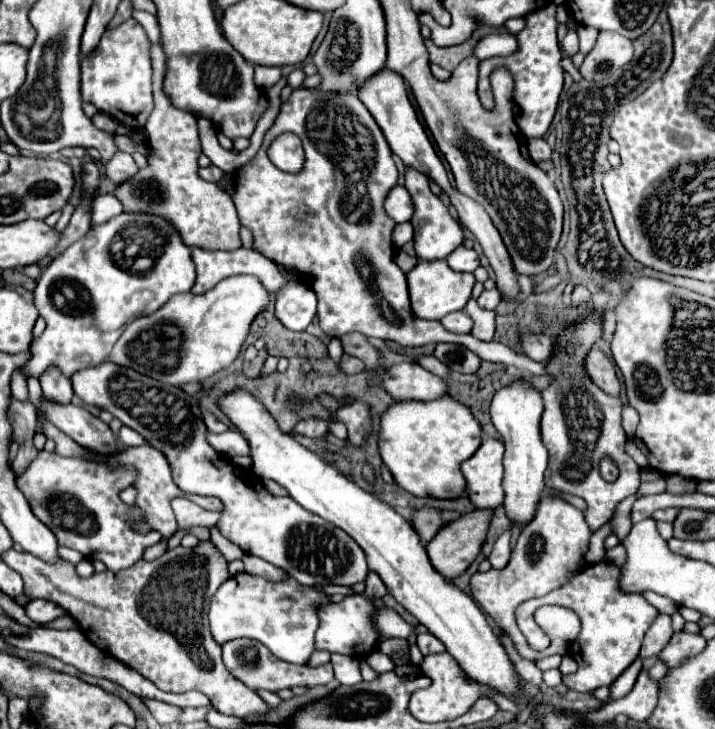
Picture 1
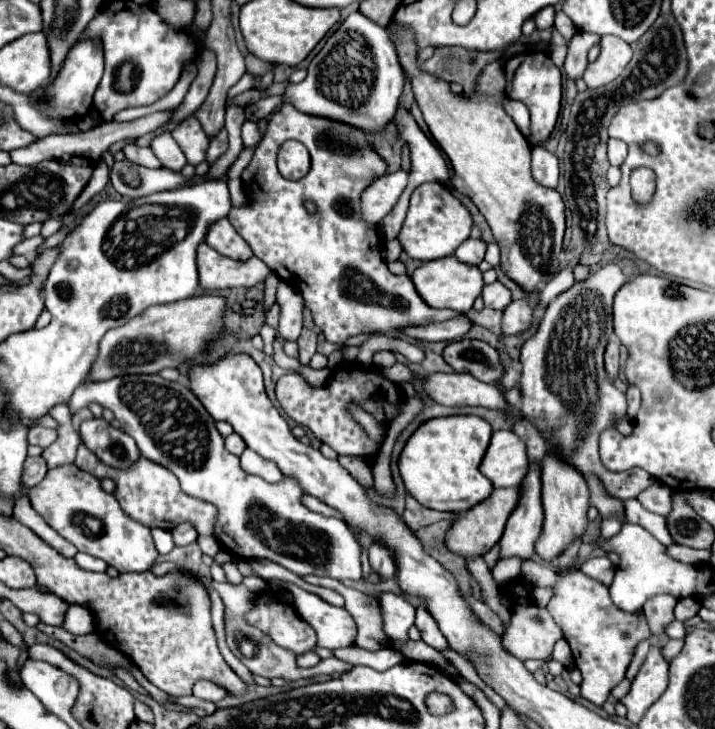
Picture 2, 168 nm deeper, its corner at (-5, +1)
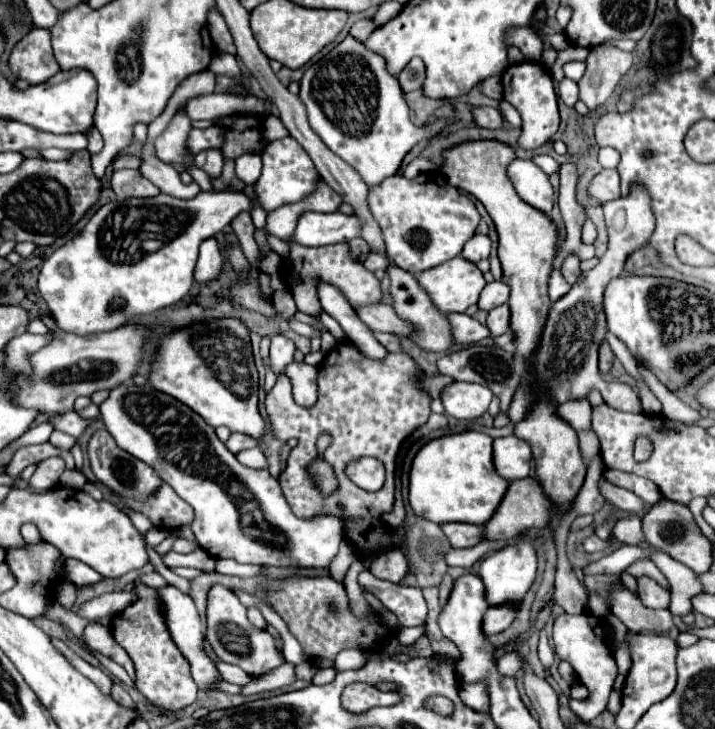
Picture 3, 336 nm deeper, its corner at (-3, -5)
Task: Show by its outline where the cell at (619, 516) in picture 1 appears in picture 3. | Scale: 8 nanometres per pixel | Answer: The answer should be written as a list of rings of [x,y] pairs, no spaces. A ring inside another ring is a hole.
[[[580,431],[578,441],[580,441],[580,451],[582,451],[582,457],[584,457],[584,463],[590,465],[594,455],[598,455],[598,439],[592,431]]]

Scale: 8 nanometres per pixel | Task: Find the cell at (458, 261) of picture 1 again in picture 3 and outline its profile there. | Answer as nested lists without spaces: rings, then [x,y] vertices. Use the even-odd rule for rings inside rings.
[[[474,235],[462,249],[462,257],[470,263],[478,263],[480,259],[488,259],[490,239],[486,235]]]

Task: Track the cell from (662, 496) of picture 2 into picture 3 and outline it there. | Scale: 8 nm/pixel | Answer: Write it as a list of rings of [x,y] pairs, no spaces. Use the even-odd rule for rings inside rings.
[[[600,479],[600,493],[604,495],[604,499],[612,505],[616,505],[618,509],[622,511],[630,511],[630,513],[640,513],[644,511],[646,503],[644,499],[640,499],[636,493],[628,491],[628,489],[622,489],[622,487],[616,487],[604,479]]]

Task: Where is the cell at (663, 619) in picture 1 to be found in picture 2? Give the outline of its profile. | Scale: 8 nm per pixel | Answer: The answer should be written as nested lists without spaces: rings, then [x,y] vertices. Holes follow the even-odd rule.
[[[658,595],[658,597],[650,597],[650,601],[646,601],[646,605],[642,609],[644,609],[644,615],[648,619],[652,633],[664,633],[664,625],[674,621],[676,601],[678,599],[670,597],[670,595]]]

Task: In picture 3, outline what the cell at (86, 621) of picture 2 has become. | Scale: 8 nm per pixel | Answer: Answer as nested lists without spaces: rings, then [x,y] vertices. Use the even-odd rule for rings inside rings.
[[[90,623],[86,625],[84,633],[82,633],[86,645],[92,649],[92,651],[98,651],[102,653],[104,657],[110,657],[112,661],[116,661],[118,665],[122,665],[126,669],[126,673],[134,679],[134,665],[132,665],[132,659],[128,657],[128,653],[112,639],[112,633],[108,627],[100,625],[100,623]]]

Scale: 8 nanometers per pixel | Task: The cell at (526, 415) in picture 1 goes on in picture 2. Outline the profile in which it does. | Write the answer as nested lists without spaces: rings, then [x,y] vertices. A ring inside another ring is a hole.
[[[530,463],[530,471],[522,481],[520,503],[510,515],[500,539],[500,557],[520,557],[522,561],[534,555],[534,543],[542,533],[542,481],[540,465]]]

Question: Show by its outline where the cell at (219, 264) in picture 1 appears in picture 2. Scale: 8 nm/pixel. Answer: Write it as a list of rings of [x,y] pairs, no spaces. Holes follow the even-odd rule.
[[[206,243],[198,247],[198,275],[202,289],[230,289],[230,287],[254,287],[262,283],[272,271],[258,257],[246,263],[232,261]]]

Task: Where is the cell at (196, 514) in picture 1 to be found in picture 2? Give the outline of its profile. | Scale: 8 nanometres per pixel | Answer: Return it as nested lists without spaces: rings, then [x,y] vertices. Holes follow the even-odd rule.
[[[180,523],[178,527],[172,529],[172,537],[174,537],[174,545],[184,547],[184,545],[190,545],[196,541],[196,531],[190,523]]]

